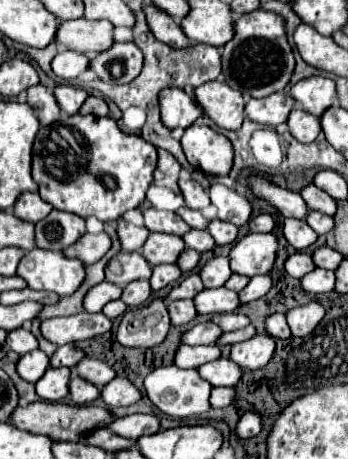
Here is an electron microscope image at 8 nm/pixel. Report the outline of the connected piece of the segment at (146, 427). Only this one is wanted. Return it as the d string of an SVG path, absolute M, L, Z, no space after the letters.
M136 413L136 415L126 415L126 417L118 417L114 419L108 429L112 433L116 433L118 437L124 439L138 439L140 435L150 435L156 433L160 429L158 417L154 415L144 415L144 413Z

